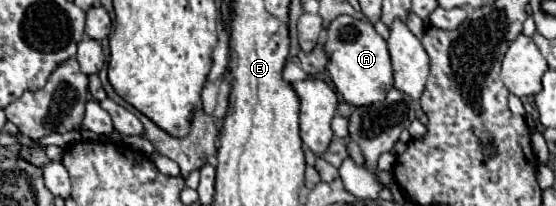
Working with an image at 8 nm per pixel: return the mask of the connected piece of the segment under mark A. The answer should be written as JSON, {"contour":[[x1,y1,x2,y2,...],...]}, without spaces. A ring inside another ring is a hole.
{"contour":[[338,16,326,30,324,50,328,54,326,70,330,72,336,90,348,104,370,106,382,102,382,98,386,98,386,94,392,90,394,78,386,40,374,30,370,22,356,20,352,16]]}

